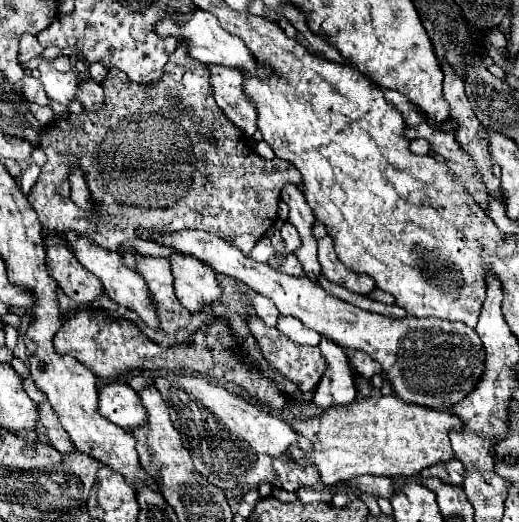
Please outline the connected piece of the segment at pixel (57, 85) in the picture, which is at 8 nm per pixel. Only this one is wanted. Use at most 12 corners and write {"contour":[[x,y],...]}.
{"contour":[[46,58],[38,64],[50,100],[66,106],[82,78],[74,70],[56,72]]}

